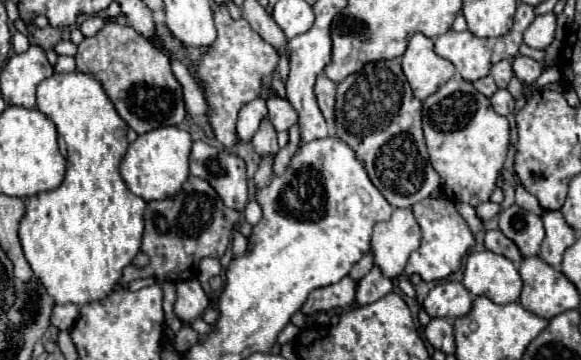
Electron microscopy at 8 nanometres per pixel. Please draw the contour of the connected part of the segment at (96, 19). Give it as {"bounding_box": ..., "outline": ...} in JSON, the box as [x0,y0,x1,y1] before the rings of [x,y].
{"bounding_box":[80,16,106,36],"outline":[[[88,16],[82,24],[80,24],[80,30],[84,36],[94,36],[106,22],[100,18],[100,16]]]}

